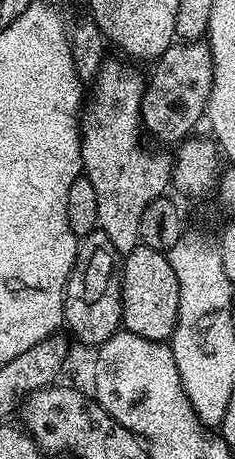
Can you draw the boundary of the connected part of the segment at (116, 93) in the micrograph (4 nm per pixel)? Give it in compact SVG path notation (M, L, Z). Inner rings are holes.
M111 60L104 63L100 77L109 81L109 102L86 101L81 120L81 168L84 177L91 180L99 200L97 224L122 256L142 245L143 208L170 189L174 164L169 154L152 154L141 143L147 82L143 74L141 78L136 65L125 65L129 66L120 66Z

